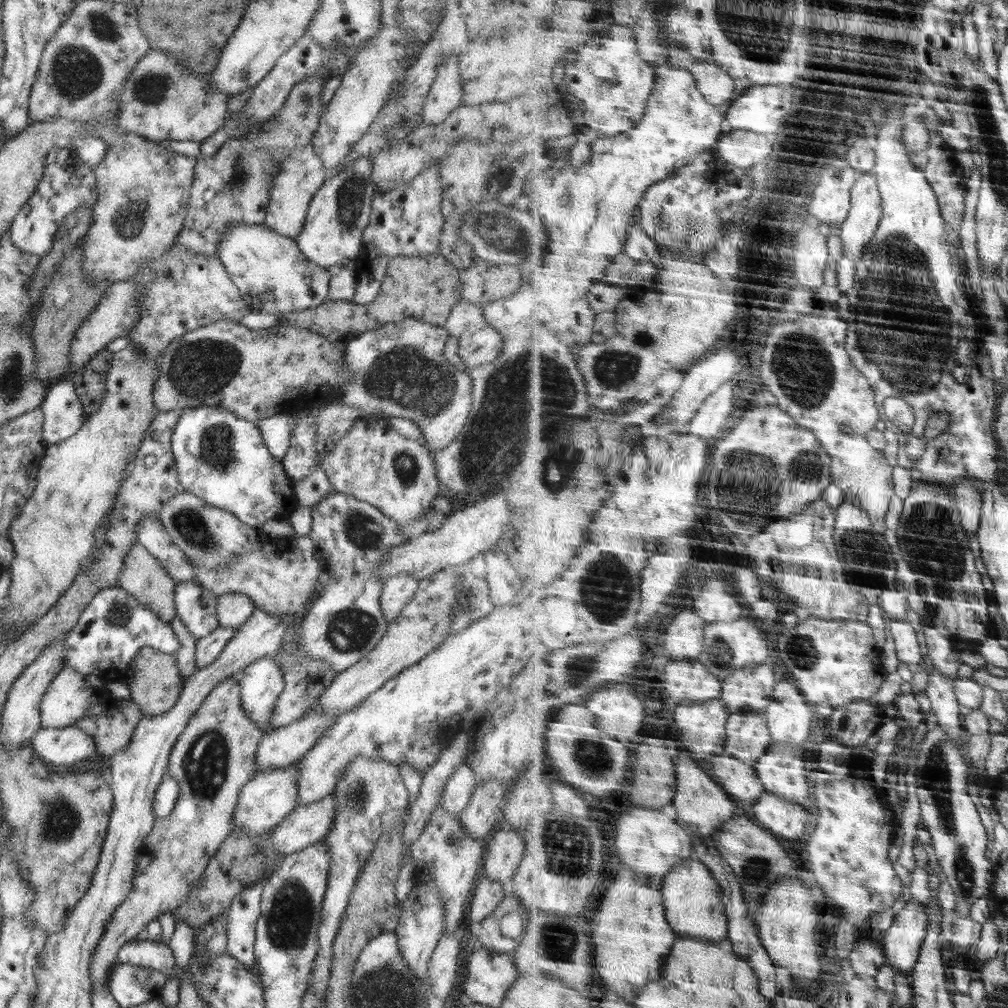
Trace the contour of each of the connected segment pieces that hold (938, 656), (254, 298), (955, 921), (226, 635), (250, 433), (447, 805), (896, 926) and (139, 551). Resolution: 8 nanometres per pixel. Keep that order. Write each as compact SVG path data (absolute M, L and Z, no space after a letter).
M935 627L925 628L925 637L929 647L929 655L934 666L938 667L955 684L958 682L958 670L964 664L961 651L954 647L955 643L946 638L940 630Z
M235 224L220 237L217 257L252 312L275 314L312 308L330 300L330 273L308 260L294 239L266 225Z
M958 910L948 911L943 916L941 924L942 944L954 942L960 946L972 946L983 935L982 922L976 922L969 916L961 915Z
M220 626L212 634L198 639L195 644L195 666L198 669L210 666L222 654L225 644L234 639L237 630Z
M204 405L196 408L183 408L181 415L176 421L176 426L174 426L172 431L171 447L180 485L182 485L184 491L194 494L194 496L204 500L204 502L211 506L222 508L222 510L232 513L233 516L236 516L237 520L240 520L240 522L247 526L261 529L263 525L268 522L268 520L272 520L272 518L288 519L290 513L294 512L294 509L298 506L298 501L296 501L296 497L294 497L295 484L292 483L291 478L285 473L283 462L270 454L268 447L264 444L260 429L257 427L255 421L244 420L243 418L236 416L233 412L230 412L228 409L222 407Z
M464 760L444 785L441 806L450 816L457 816L466 808L475 789L474 771Z
M913 897L908 904L903 905L902 910L895 915L894 924L886 931L884 949L888 961L890 961L890 965L893 966L894 970L911 978L918 965L925 940L927 939L929 910L924 903L918 902Z
M136 541L130 548L128 556L124 558L124 564L117 580L117 586L129 592L136 600L140 601L144 607L148 607L152 612L155 612L160 620L166 623L172 622L176 616L174 604L174 589L175 583L168 573L154 556L151 556L144 546Z

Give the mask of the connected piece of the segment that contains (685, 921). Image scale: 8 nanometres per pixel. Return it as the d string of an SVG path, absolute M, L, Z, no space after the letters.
M691 857L683 859L683 863L677 864L671 873L665 876L662 889L665 896L664 904L668 904L668 920L672 920L672 928L676 928L676 932L684 936L698 936L703 941L716 942L719 945L724 938L728 938L730 928L728 928L727 902L723 900L724 891L720 886L720 881L704 861Z

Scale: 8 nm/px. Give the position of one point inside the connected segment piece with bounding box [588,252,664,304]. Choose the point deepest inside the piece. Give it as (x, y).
(639, 276)

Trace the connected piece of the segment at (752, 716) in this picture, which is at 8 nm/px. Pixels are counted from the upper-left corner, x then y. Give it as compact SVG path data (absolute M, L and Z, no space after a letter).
M731 713L731 718L727 726L728 736L730 737L727 742L727 751L732 753L735 757L743 760L745 763L756 766L759 760L769 751L773 743L773 736L771 728L764 713Z

